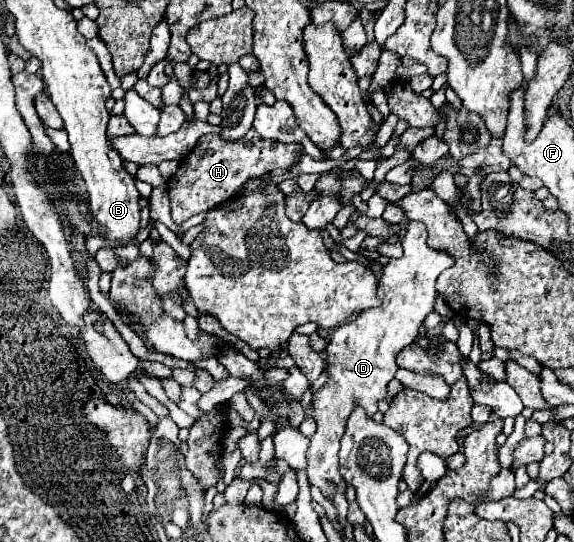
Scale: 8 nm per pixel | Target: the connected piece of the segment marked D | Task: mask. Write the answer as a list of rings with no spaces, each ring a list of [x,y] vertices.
[[[411,221],[405,231],[407,233],[401,241],[403,257],[389,261],[381,275],[381,307],[365,309],[355,319],[337,327],[325,347],[329,381],[313,397],[317,431],[307,449],[307,477],[309,483],[317,485],[327,499],[333,499],[335,493],[345,493],[347,489],[347,481],[339,473],[337,453],[351,411],[355,407],[363,407],[367,417],[377,413],[377,403],[387,397],[387,383],[399,369],[395,361],[397,355],[413,343],[423,319],[435,309],[435,281],[439,273],[453,265],[453,259],[447,253],[435,251],[427,245],[423,223]]]

